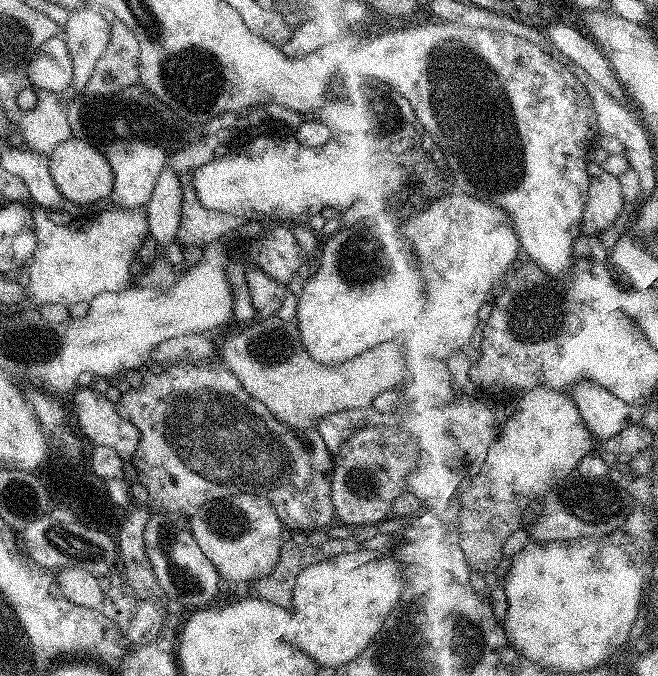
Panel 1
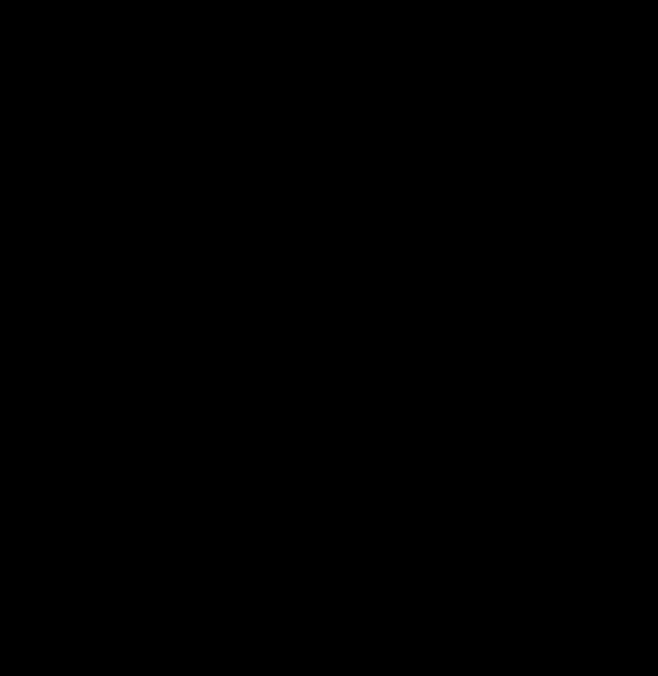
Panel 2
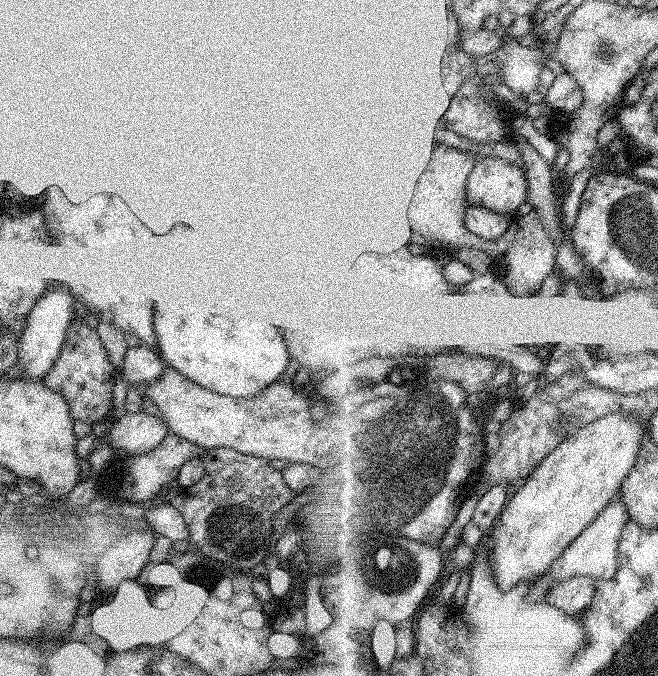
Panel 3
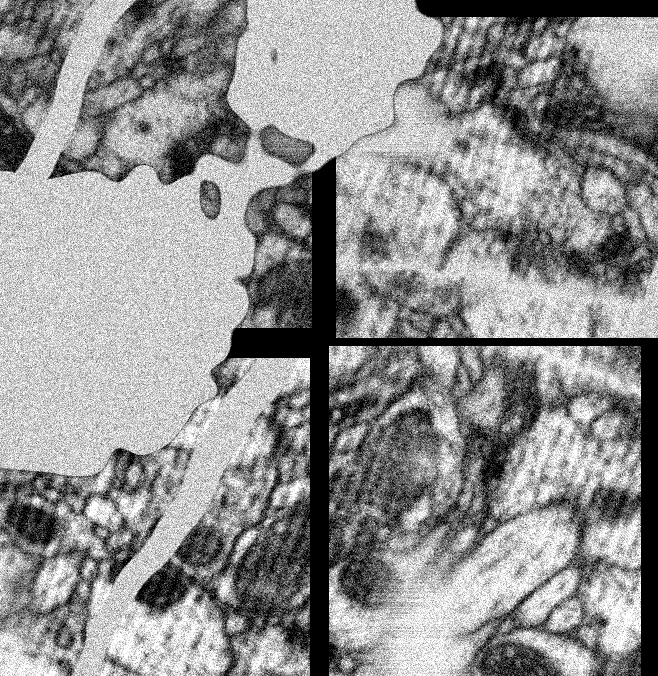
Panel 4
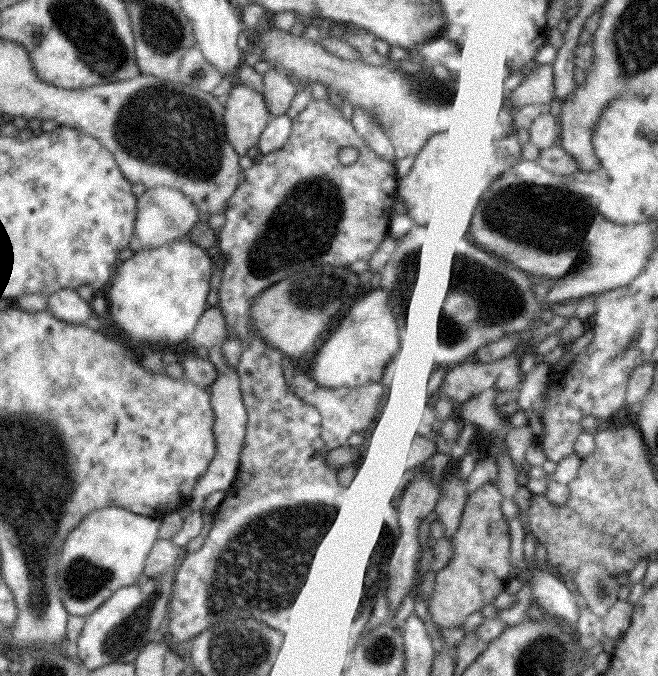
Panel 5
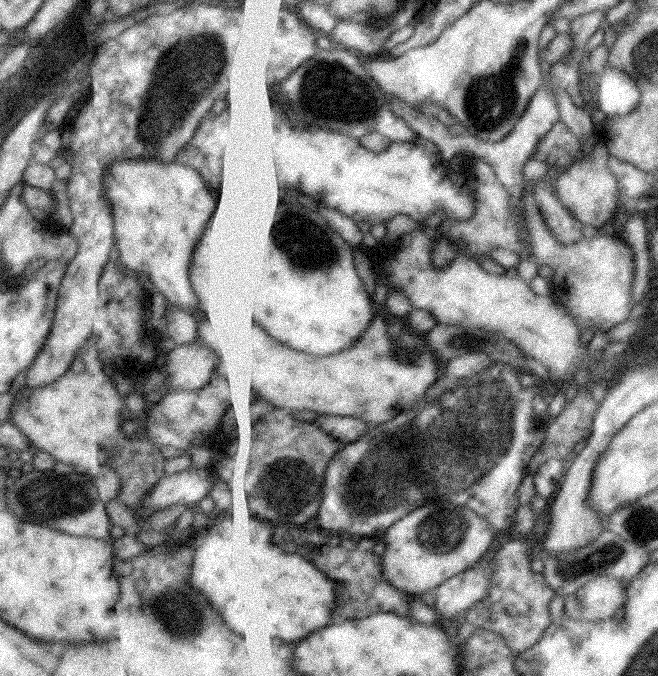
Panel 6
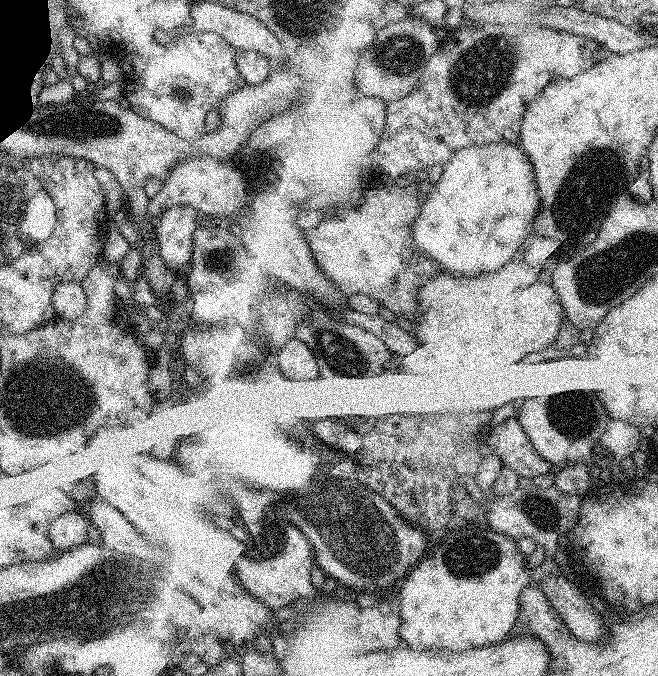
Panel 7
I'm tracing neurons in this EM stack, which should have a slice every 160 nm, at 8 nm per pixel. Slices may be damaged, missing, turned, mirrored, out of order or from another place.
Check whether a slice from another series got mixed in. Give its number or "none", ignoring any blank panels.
5

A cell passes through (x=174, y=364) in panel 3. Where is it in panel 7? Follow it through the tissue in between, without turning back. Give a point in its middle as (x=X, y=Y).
(x=475, y=218)

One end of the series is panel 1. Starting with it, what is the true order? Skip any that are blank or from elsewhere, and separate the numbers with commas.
1, 6, 3, 4, 7

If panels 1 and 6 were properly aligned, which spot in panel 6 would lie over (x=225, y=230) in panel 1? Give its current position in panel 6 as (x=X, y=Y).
(x=465, y=239)

